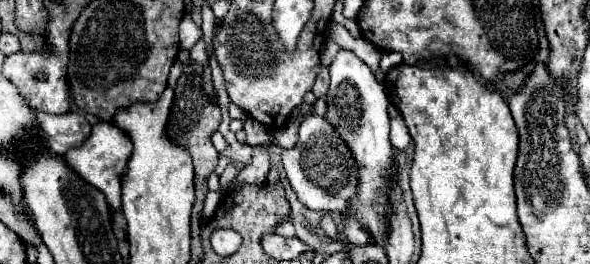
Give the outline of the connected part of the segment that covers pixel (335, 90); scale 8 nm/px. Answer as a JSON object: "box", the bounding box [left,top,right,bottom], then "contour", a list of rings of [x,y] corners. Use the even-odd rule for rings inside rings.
{"box":[325,49,395,245],"contour":[[[341,49],[333,59],[331,85],[325,95],[327,119],[337,129],[337,135],[345,141],[351,155],[359,165],[359,187],[355,197],[349,199],[347,213],[367,229],[371,243],[385,245],[391,223],[391,189],[395,175],[395,153],[389,141],[389,99],[383,85],[375,79],[373,71],[351,51]],[[357,125],[357,129],[355,129]]]}

